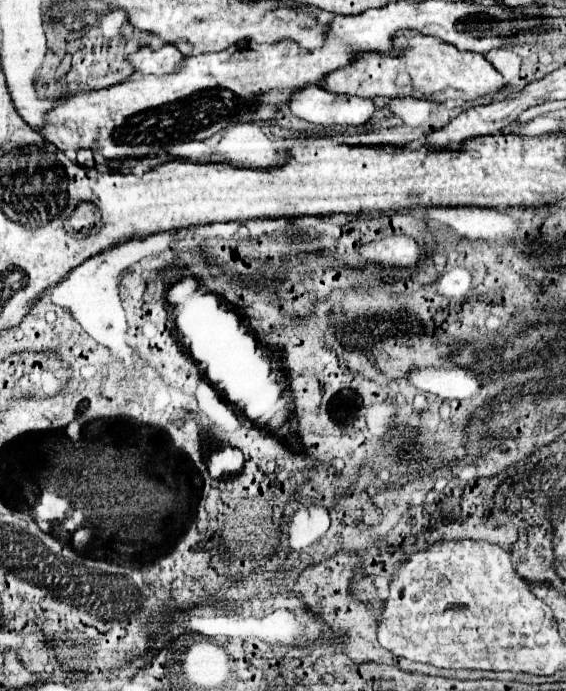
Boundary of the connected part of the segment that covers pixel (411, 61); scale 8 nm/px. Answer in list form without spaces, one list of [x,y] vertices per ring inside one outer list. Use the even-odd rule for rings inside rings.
[[[397,31],[397,35],[393,35],[393,47],[397,47],[395,55],[361,55],[361,59],[353,59],[349,67],[333,71],[333,75],[325,79],[325,87],[321,89],[335,95],[357,97],[411,95],[417,99],[427,99],[439,95],[439,103],[451,99],[475,101],[505,91],[503,77],[493,69],[493,65],[483,55],[459,51],[457,47],[441,39],[419,35],[415,31]]]

